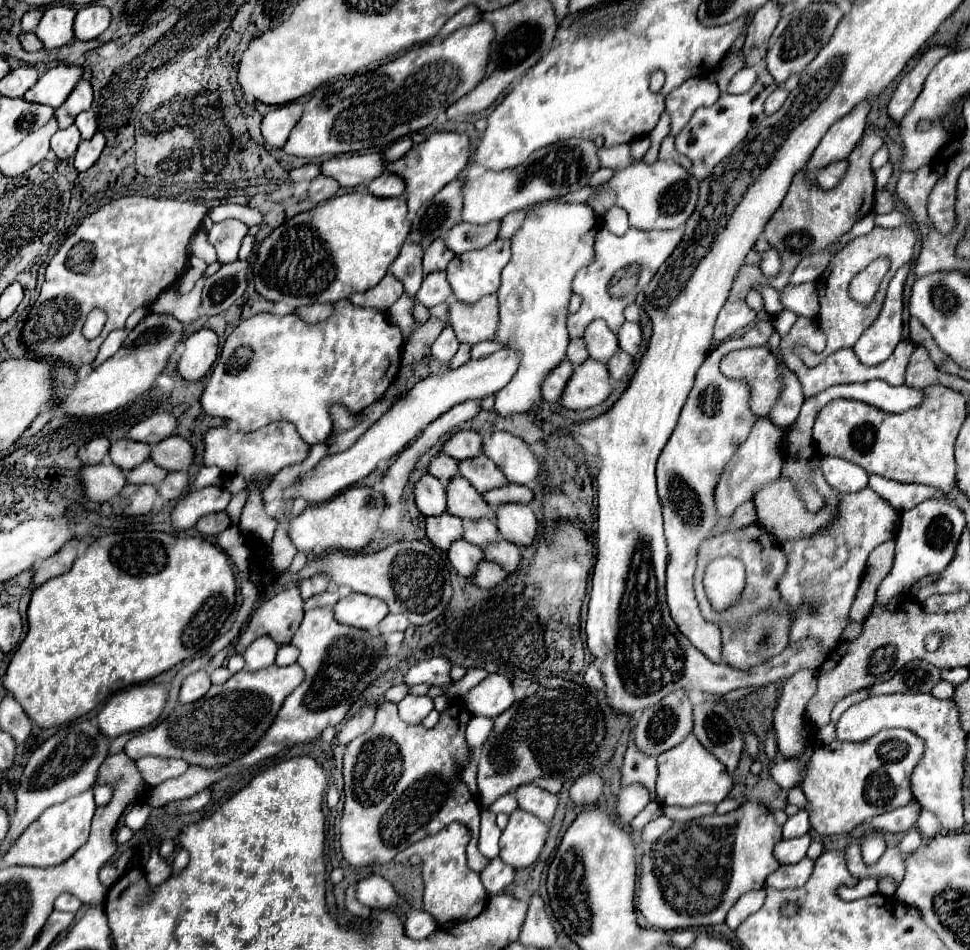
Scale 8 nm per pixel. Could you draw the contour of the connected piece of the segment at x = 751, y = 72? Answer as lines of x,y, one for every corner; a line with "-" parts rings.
745,66
743,70
739,70
739,72
731,78
731,82
729,82
729,86
727,86
727,94
745,92
745,90
755,82
755,78
757,78
757,70

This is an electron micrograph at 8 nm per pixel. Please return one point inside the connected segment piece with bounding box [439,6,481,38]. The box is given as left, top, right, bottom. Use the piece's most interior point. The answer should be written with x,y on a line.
470,14

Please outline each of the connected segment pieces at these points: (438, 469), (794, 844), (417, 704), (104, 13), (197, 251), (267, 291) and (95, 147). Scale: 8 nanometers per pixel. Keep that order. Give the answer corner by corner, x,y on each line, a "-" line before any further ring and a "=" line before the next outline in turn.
435,454
429,462
429,468
427,468
427,472
431,476
439,478
441,482
447,482
449,478
453,478
455,470
457,470
457,462
453,458
449,458
447,454
=
805,834
801,838
793,838
793,840
781,840
773,848
775,860
779,864
797,864
805,856
809,844
811,844
811,836
809,834
=
405,696
397,708
401,720
409,724
421,724
421,720
433,710
433,700
429,696
=
91,4
77,12
75,24
73,24
73,34
77,40
93,40
109,28
109,22
111,22
109,10
105,10
103,6
=
199,230
191,236
189,240
189,246
187,246
189,254
198,258
205,258
207,264
212,264
217,260
217,254
215,248
211,246
211,242
207,240
207,232
205,230
=
355,190
343,196
335,196
303,214
293,216
261,242
257,260
253,264
255,288
263,298
271,302
285,302
291,308
349,298
353,292
365,292
381,282
391,262
399,256
399,250
409,232
411,222
405,196
379,198
369,194
367,190
=
97,132
91,140
83,140
77,148
77,154
75,154
75,168
77,172
85,172
89,170
97,158
101,156
101,150
105,148
105,136
103,132

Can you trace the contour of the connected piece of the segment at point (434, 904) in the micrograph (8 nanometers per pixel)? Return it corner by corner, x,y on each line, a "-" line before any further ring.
449,824
435,836
427,836
415,842
411,848
405,850
407,856
417,854
423,860
423,882
425,882
425,896
423,896
423,910
429,912
439,926
453,926
463,920
475,918
485,908
489,894
479,880
479,874
473,872
465,862
465,846
471,834
463,824

